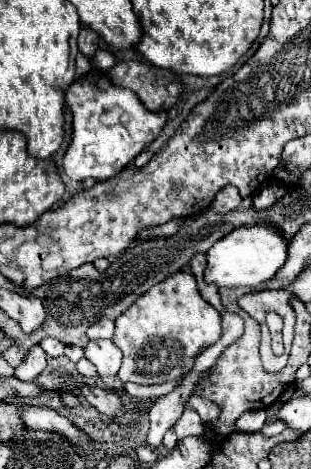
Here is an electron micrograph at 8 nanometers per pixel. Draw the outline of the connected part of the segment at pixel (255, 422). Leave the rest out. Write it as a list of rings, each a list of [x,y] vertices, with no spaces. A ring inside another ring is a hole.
[[[259,409],[259,411],[247,411],[247,413],[243,413],[239,419],[237,419],[237,423],[235,423],[235,427],[237,427],[237,431],[243,431],[243,433],[253,433],[253,431],[261,431],[261,427],[263,427],[263,423],[265,423],[265,411],[263,409]]]

